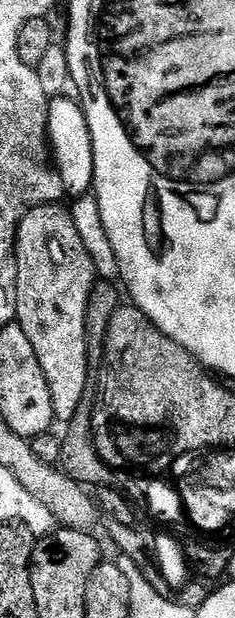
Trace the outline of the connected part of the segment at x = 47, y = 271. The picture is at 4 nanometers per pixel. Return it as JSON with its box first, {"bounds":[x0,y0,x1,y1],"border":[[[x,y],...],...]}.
{"bounds":[16,203,98,425],"border":[[[44,203],[30,213],[26,213],[26,217],[20,223],[20,228],[16,234],[16,268],[18,269],[16,322],[19,323],[21,329],[26,333],[26,337],[30,337],[30,345],[34,345],[34,353],[38,353],[38,361],[42,365],[42,373],[46,373],[46,381],[50,385],[50,397],[54,405],[56,419],[61,424],[66,425],[72,420],[74,413],[78,413],[78,405],[82,405],[82,397],[90,385],[90,379],[88,379],[88,370],[90,370],[88,361],[88,307],[92,303],[92,296],[98,282],[96,263],[92,259],[91,253],[87,251],[87,247],[83,243],[82,234],[78,231],[78,226],[75,225],[71,210],[67,206],[64,208],[64,205],[60,203]]]}

